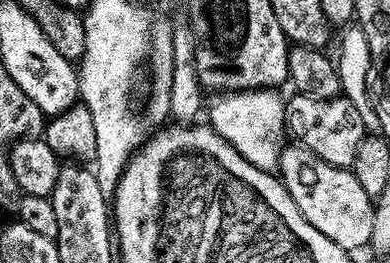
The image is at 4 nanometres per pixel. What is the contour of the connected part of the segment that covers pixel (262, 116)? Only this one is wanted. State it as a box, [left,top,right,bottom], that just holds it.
[208,89,288,173]

